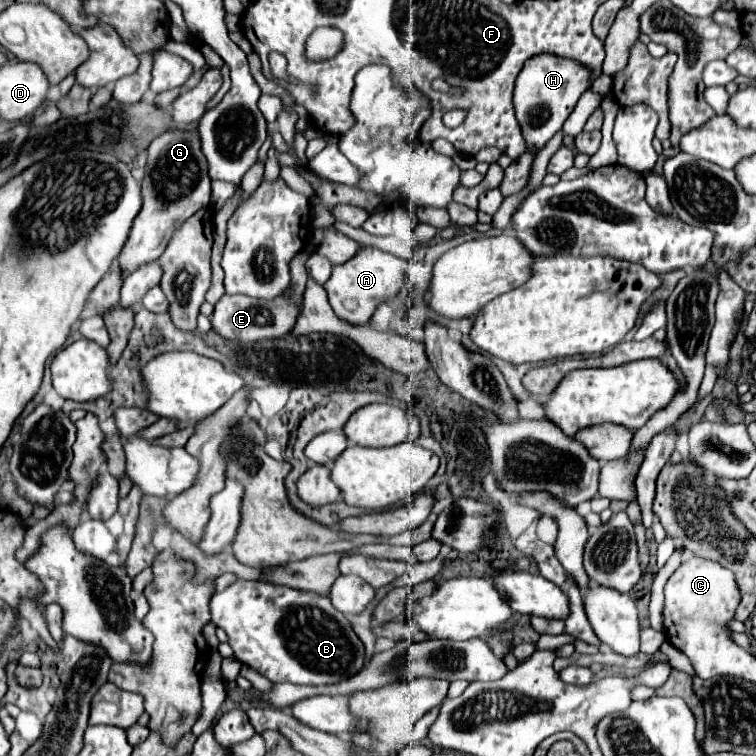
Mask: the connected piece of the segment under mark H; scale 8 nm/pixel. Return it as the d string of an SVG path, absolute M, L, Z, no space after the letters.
M540 53L524 63L514 89L514 109L516 119L522 127L522 135L528 151L540 151L546 141L562 129L562 123L572 113L576 101L588 87L588 69L580 67L576 61L558 59L556 55Z

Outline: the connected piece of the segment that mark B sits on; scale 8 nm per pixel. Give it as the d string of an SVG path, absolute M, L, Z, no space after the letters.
M238 579L210 599L210 613L212 623L226 631L234 657L268 677L272 683L288 681L296 685L334 685L358 673L366 659L364 645L354 633L348 617L340 615L328 597L316 595L314 591L298 591L290 587L286 593L278 593L274 583Z

